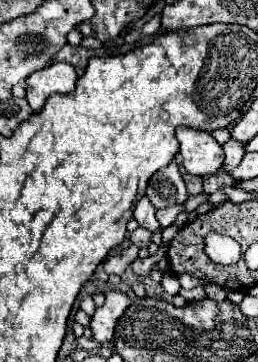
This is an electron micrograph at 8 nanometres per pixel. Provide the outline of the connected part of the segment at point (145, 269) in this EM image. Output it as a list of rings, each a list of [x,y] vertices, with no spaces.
[[[162,243],[154,255],[148,256],[148,258],[136,258],[136,260],[132,262],[132,270],[134,270],[138,276],[148,274],[148,272],[150,272],[150,268],[167,255],[167,251],[168,244]]]

